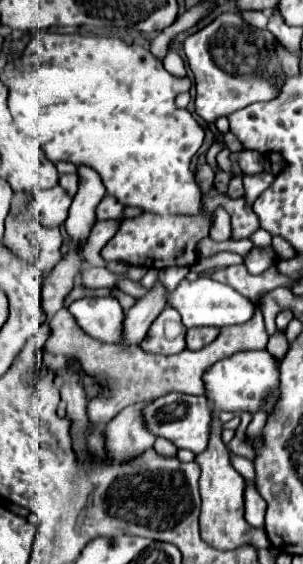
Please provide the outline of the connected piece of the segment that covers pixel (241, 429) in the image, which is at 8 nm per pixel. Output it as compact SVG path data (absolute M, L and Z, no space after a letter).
M242 414L242 422L240 422L240 426L236 428L236 436L234 436L232 442L228 444L228 450L230 450L232 454L244 456L244 458L248 458L248 460L254 460L256 452L254 452L252 446L246 444L246 434L244 434L244 432L246 432L246 426L250 424L250 420L252 420L250 414Z

